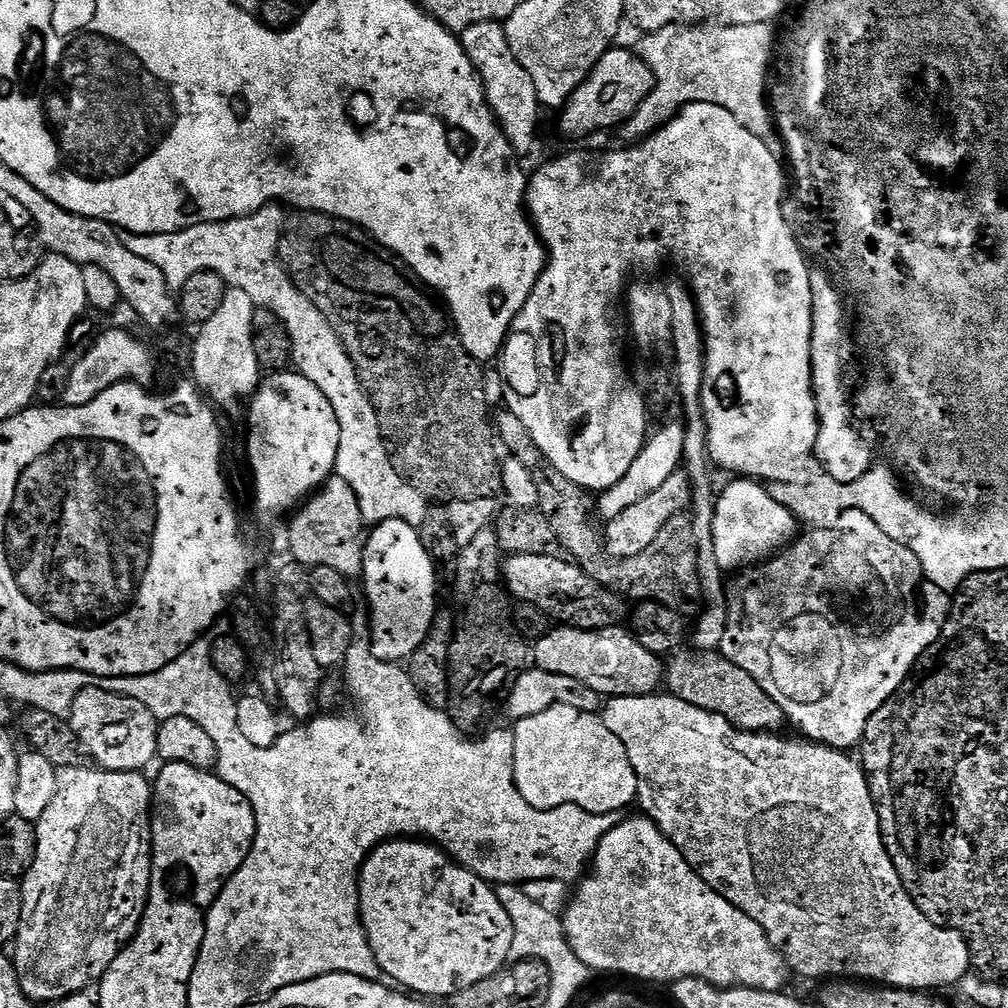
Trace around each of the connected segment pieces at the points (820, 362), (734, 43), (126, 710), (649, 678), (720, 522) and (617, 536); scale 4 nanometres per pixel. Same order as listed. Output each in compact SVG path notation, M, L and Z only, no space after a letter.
M824 276L810 278L812 299L812 337L810 338L810 362L812 363L812 392L816 415L819 418L818 438L815 440L813 457L822 472L835 484L856 482L874 465L870 446L863 444L856 450L854 432L848 426L848 410L842 404L842 390L838 384L836 348L840 341L840 308L832 289L824 283Z
M720 24L719 26L679 26L679 28L675 31L667 31L663 28L662 30L658 30L657 32L647 33L647 35L643 37L643 40L641 41L638 47L638 55L641 57L641 59L644 60L648 69L652 71L652 79L654 83L652 85L651 94L649 94L648 97L646 97L646 99L642 102L642 106L640 107L640 109L638 109L638 111L619 129L618 135L620 135L622 139L624 139L621 141L639 142L643 140L644 137L652 135L652 133L655 132L657 128L662 127L664 123L672 119L672 117L675 116L676 113L680 111L680 109L686 107L687 104L697 104L698 102L710 102L711 104L717 104L718 106L722 106L726 110L730 110L730 114L734 114L734 118L738 118L738 122L742 122L742 126L746 126L746 130L750 130L750 134L754 134L756 137L758 137L759 140L771 141L773 139L772 136L774 136L774 120L773 117L770 115L769 101L766 99L766 88L764 92L764 83L766 83L768 80L768 59L770 59L772 56L772 36L770 33L768 33L768 30L765 28L765 25L755 24L754 26L734 26L733 24Z
M87 688L74 698L74 706L66 717L81 748L106 772L144 772L151 760L157 759L158 717L142 702L97 688Z
M567 626L553 627L534 644L535 667L550 674L566 674L586 682L602 698L613 696L650 696L665 683L666 664L642 642L638 642L627 627L595 628L582 630Z
M751 478L733 479L733 484L728 484L724 488L724 493L715 497L715 508L713 510L713 542L715 557L718 566L724 574L735 573L758 564L763 564L766 560L771 560L781 548L788 547L798 535L798 521L792 516L790 510L778 502L774 502L763 483Z
M678 470L653 490L646 494L642 502L635 506L626 506L622 514L618 514L613 520L607 521L602 528L602 548L612 560L629 560L642 554L658 538L659 532L671 519L679 517L689 511L692 502L692 482L683 470Z

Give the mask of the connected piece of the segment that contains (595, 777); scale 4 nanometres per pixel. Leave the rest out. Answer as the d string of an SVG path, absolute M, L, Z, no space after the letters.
M552 706L550 710L542 710L542 714L534 714L530 718L522 718L515 721L512 733L514 734L514 766L512 767L514 770L514 782L518 786L518 794L522 794L522 798L526 798L526 802L530 802L530 806L549 812L551 808L573 804L582 810L593 812L596 816L606 816L609 814L620 814L620 811L631 800L633 803L637 799L636 791L640 785L640 780L636 777L634 766L630 766L630 754L626 754L624 743L615 734L610 734L610 730L606 730L603 719L597 713L573 710L570 706Z

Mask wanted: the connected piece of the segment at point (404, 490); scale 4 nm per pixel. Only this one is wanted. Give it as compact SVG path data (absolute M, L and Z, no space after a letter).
M279 203L267 204L259 208L257 212L251 212L248 216L236 216L232 220L219 220L209 224L190 226L181 232L174 234L154 234L153 236L139 236L133 232L123 233L122 239L126 250L138 254L138 258L146 258L146 262L154 262L158 270L166 278L168 287L179 290L190 278L199 272L213 272L224 279L228 288L237 288L250 294L257 309L272 312L288 331L288 337L292 339L292 359L295 371L305 376L334 406L334 414L338 418L340 427L340 449L336 459L335 475L343 480L345 485L356 492L358 506L365 525L375 526L387 519L401 519L402 522L418 526L422 518L426 518L426 510L430 506L422 494L415 492L403 478L394 470L394 466L388 460L388 452L384 449L384 439L380 436L380 423L376 417L376 411L363 388L360 387L360 379L356 377L354 366L346 354L340 339L334 334L330 322L310 301L299 292L280 263L280 236L286 227L285 209Z

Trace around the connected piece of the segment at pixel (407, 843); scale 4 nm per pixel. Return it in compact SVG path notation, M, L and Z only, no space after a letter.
M419 838L387 840L386 843L379 844L364 859L364 865L360 867L360 921L364 923L368 941L374 950L381 973L385 977L389 976L389 978L387 977L389 981L397 980L401 984L397 984L401 989L420 998L433 998L432 996L450 998L455 992L461 992L486 978L490 978L503 967L507 960L507 954L510 953L510 944L514 939L514 925L510 922L506 910L502 908L502 903L496 897L496 888L487 884L481 876L475 876L464 865L456 863L443 848Z

